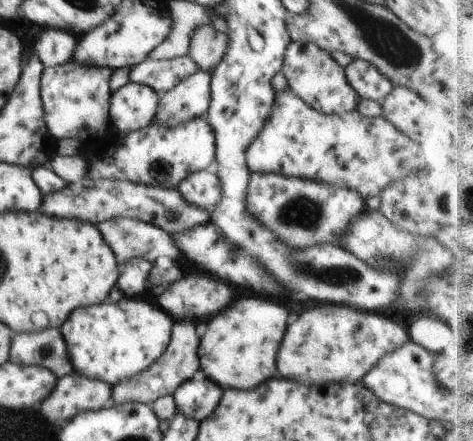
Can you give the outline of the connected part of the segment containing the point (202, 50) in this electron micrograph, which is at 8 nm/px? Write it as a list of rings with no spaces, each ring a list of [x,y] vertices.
[[[211,23],[196,27],[190,40],[188,56],[200,70],[210,75],[222,61],[229,37],[218,31]]]

